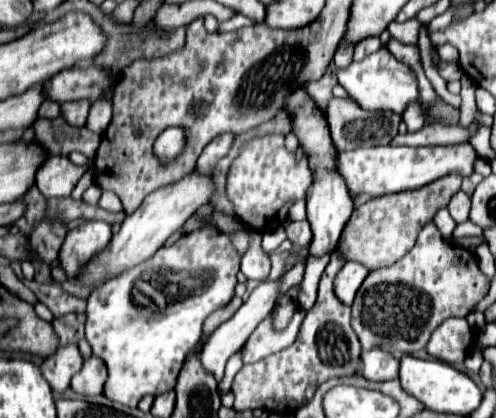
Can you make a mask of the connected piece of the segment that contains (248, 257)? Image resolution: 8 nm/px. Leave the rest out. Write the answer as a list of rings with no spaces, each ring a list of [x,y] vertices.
[[[252,231],[250,249],[242,257],[242,273],[246,275],[246,279],[254,279],[254,281],[268,279],[270,259],[262,251],[262,247],[260,247],[260,233],[256,233],[256,231]]]

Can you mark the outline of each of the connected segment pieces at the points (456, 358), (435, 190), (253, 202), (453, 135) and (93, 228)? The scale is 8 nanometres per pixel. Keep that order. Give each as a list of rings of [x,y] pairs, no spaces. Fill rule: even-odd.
[[[446,319],[432,333],[426,351],[446,363],[462,363],[474,341],[474,333],[466,319]]]
[[[452,173],[446,177],[440,177],[438,181],[432,181],[420,189],[392,193],[386,197],[370,199],[364,205],[356,207],[350,221],[344,227],[342,241],[338,247],[342,253],[346,253],[348,261],[362,261],[368,269],[378,269],[392,265],[394,261],[402,259],[412,247],[418,237],[418,229],[426,225],[426,221],[432,221],[436,209],[446,207],[450,197],[460,189],[462,177]]]
[[[274,133],[274,135],[262,135],[262,137],[254,137],[250,141],[246,141],[240,147],[238,157],[232,161],[230,171],[228,171],[228,179],[226,179],[226,195],[234,207],[234,215],[238,221],[242,221],[246,227],[256,229],[256,231],[272,231],[276,227],[280,227],[286,219],[288,219],[288,209],[300,201],[306,199],[308,189],[314,183],[314,173],[310,171],[308,165],[308,155],[302,151],[288,151],[286,143],[284,143],[284,135]]]
[[[476,121],[466,129],[462,128],[460,125],[450,127],[440,123],[425,124],[424,127],[417,132],[396,135],[391,141],[391,145],[408,145],[417,147],[469,142],[476,129]]]
[[[90,219],[84,225],[70,229],[60,249],[60,263],[70,277],[112,237],[112,225],[102,219]]]

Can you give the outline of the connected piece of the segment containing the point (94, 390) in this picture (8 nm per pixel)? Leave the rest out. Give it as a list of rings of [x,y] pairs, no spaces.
[[[94,353],[84,361],[82,369],[72,377],[72,389],[82,395],[98,395],[102,393],[102,385],[106,381],[106,365]]]

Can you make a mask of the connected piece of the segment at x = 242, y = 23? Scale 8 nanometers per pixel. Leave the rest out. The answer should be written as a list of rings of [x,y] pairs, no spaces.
[[[234,13],[228,21],[220,21],[218,23],[218,31],[236,31],[236,29],[240,29],[240,27],[246,27],[246,25],[252,25],[254,21],[250,21],[248,17],[244,17],[242,13]]]

